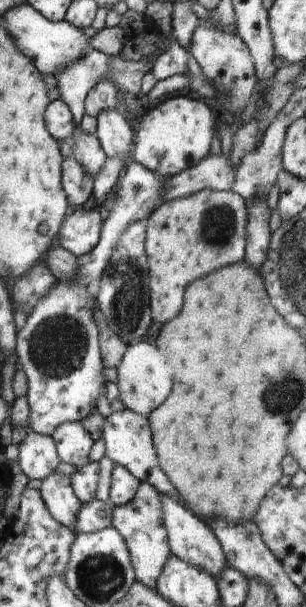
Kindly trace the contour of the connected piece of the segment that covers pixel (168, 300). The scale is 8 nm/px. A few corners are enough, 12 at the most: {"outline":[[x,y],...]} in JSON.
{"outline":[[204,189],[146,221],[153,320],[245,258],[246,203]]}

